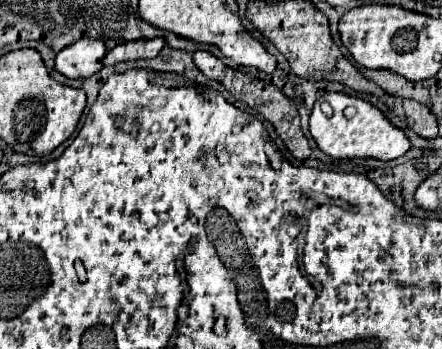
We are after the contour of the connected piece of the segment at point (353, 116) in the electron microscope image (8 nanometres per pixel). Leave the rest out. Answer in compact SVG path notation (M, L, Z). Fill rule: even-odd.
M325 92L317 104L313 106L311 118L309 118L309 130L311 136L315 138L317 146L333 156L333 158L377 158L377 160L395 160L401 158L409 148L409 140L403 134L403 130L399 130L397 126L393 126L379 108L375 108L373 104L343 94L343 92ZM327 100L335 114L331 118L327 118L321 112L321 102Z

